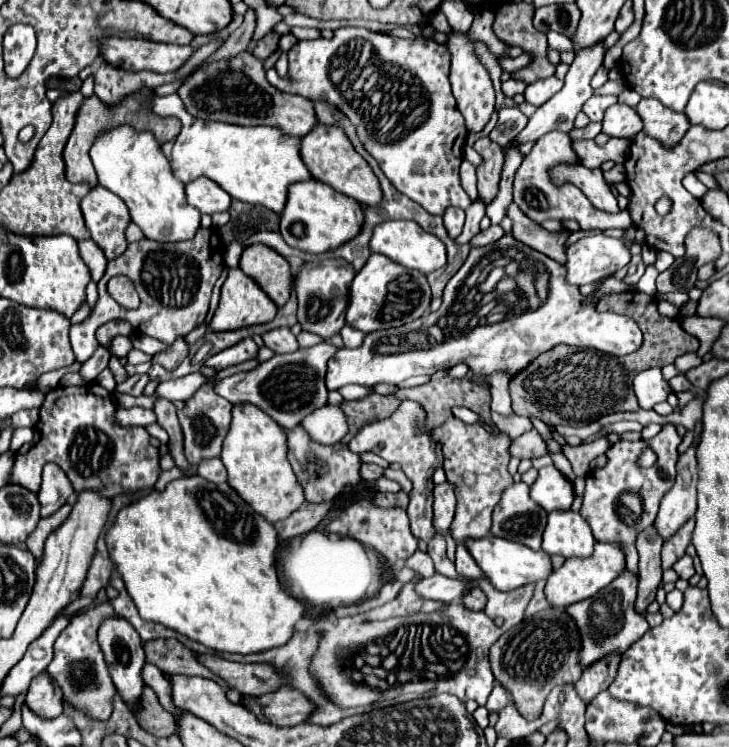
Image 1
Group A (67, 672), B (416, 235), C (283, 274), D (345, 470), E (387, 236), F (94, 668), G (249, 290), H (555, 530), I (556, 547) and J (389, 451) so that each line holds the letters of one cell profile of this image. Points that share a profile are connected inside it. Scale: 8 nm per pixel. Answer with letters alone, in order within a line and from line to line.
A F
B E
C
D
G
H I
J

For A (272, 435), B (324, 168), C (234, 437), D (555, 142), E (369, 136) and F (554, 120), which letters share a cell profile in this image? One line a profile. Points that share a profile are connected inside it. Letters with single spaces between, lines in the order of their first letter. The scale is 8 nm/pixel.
A C
B
D
E
F

